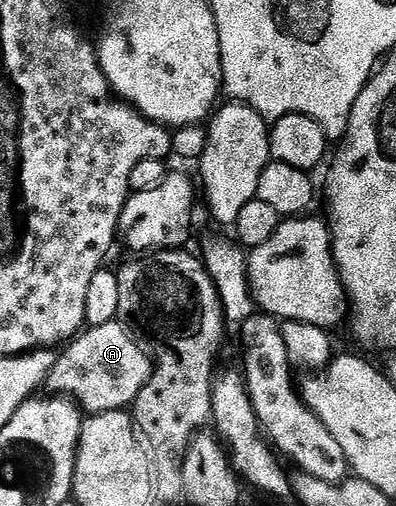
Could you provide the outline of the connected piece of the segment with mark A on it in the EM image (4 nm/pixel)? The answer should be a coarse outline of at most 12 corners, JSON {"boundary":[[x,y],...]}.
{"boundary":[[124,323],[64,345],[47,388],[86,413],[128,409],[154,361]]}

